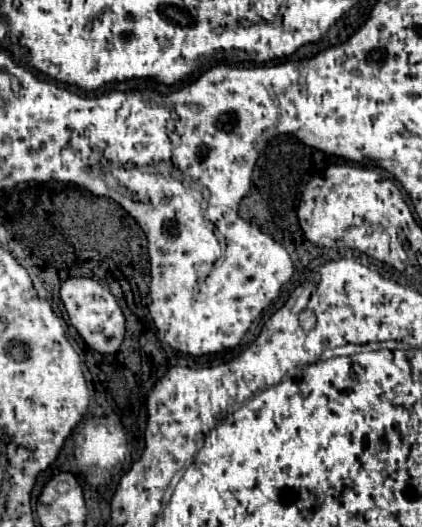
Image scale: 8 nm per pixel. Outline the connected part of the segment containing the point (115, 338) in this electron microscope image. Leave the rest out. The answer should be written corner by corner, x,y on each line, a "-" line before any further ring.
69,277
61,281
59,297
67,309
71,325
77,329
77,333
83,337
83,341
99,351
99,353
115,353
121,347
123,335
125,335
125,317
111,295
109,289
105,289
101,283
89,277

